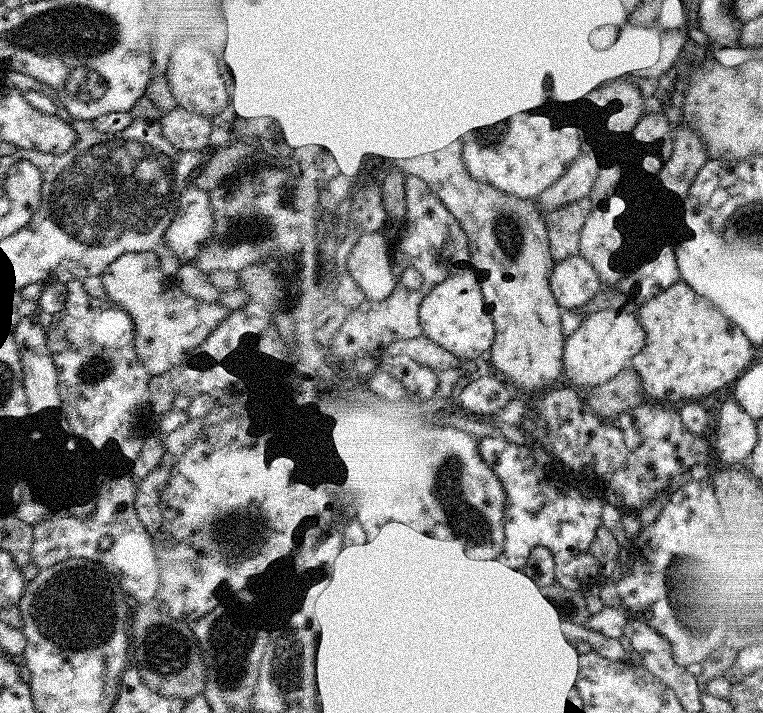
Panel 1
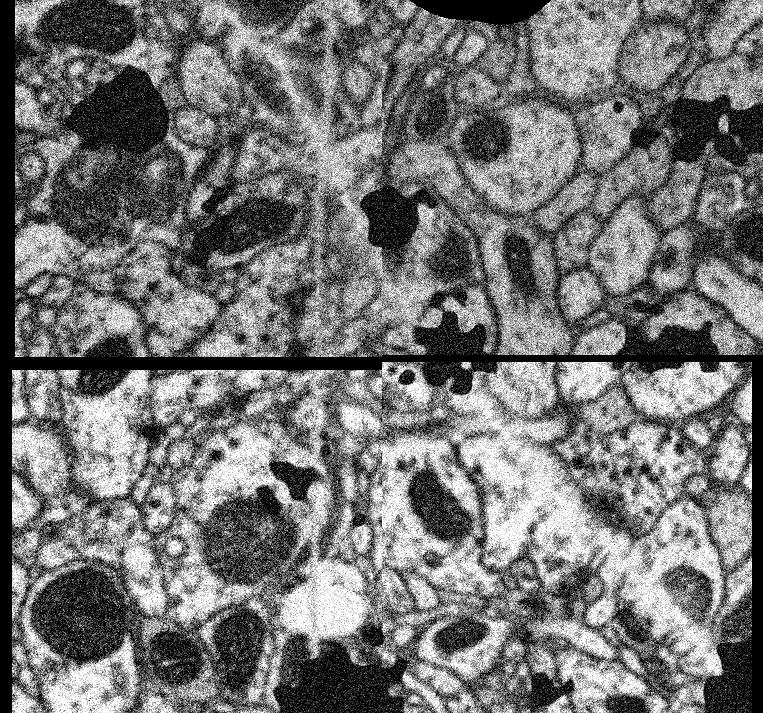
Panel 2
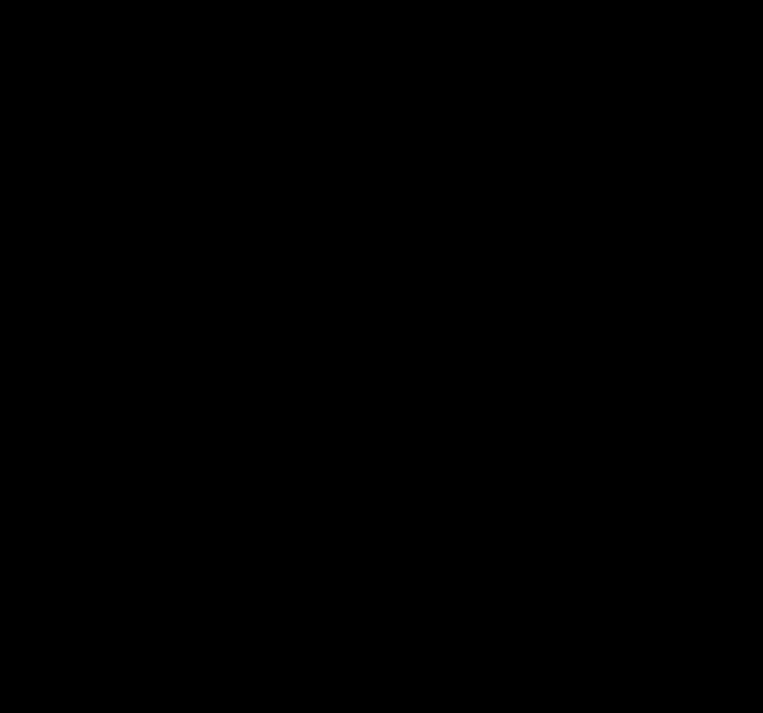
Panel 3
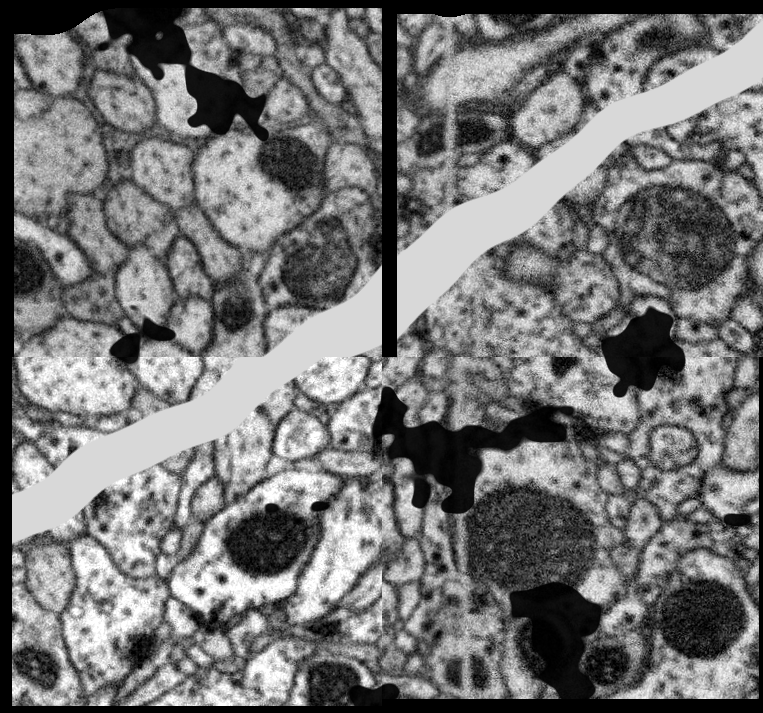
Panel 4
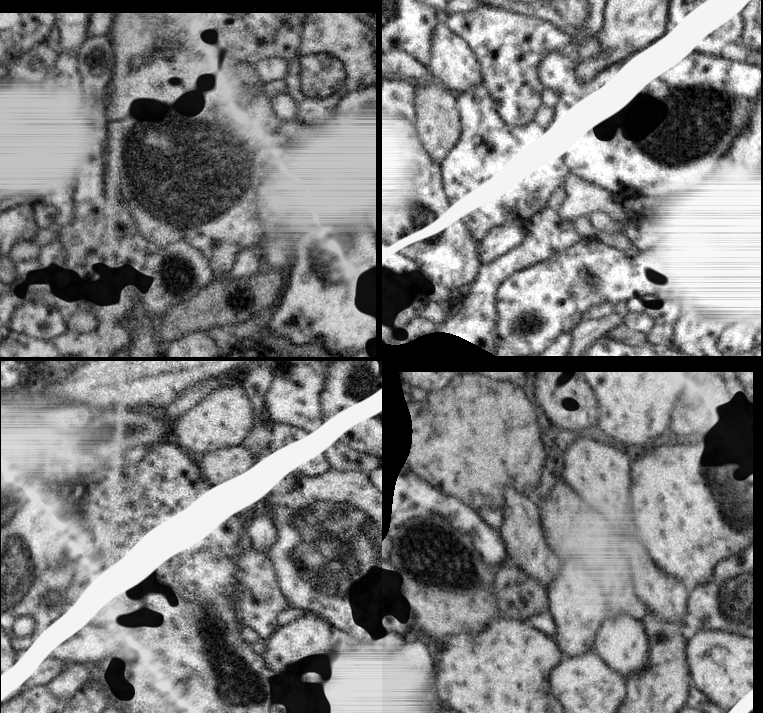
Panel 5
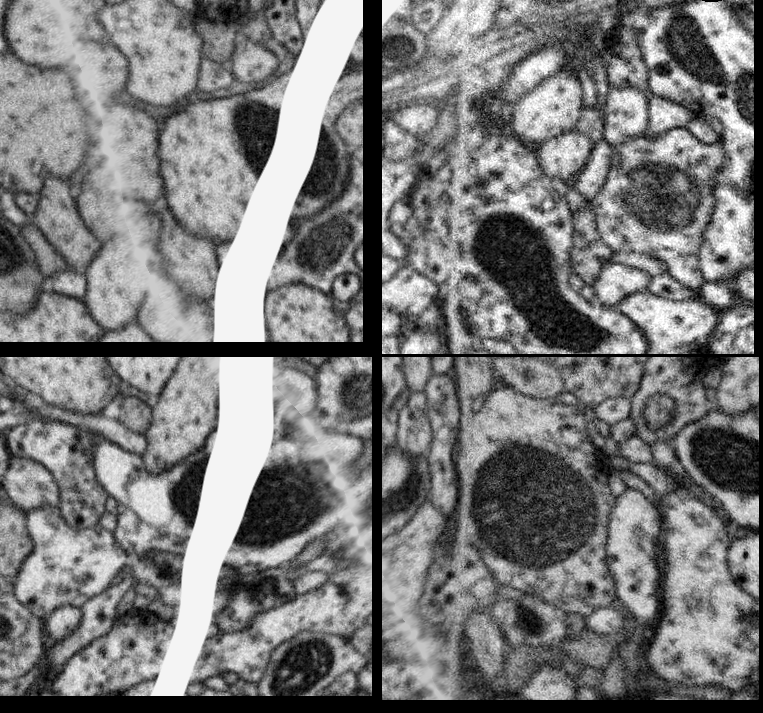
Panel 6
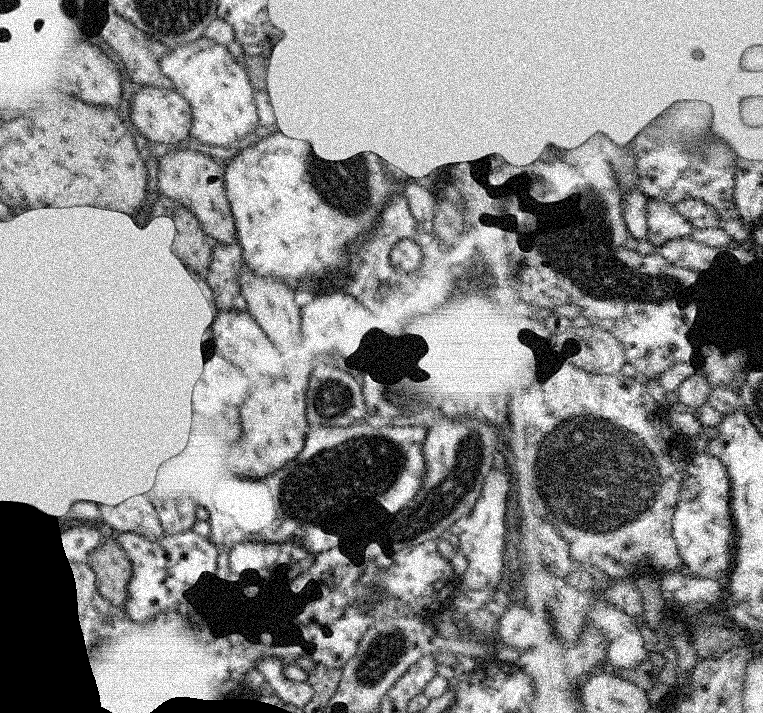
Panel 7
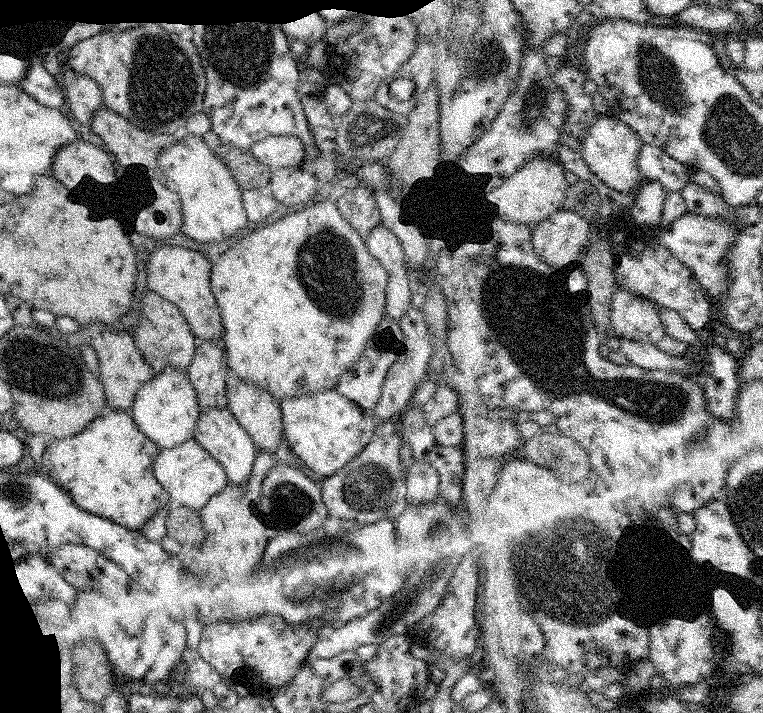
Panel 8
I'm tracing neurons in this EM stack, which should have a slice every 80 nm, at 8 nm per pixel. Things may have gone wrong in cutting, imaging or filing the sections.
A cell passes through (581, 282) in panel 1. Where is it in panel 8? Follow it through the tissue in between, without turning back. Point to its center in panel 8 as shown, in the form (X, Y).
(216, 430)

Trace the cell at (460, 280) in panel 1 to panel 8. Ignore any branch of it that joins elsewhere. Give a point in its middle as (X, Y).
(326, 431)

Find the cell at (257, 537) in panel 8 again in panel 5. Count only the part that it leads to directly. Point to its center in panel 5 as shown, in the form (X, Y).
(636, 11)

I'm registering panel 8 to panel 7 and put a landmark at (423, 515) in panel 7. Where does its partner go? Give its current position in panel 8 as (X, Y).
(400, 610)

